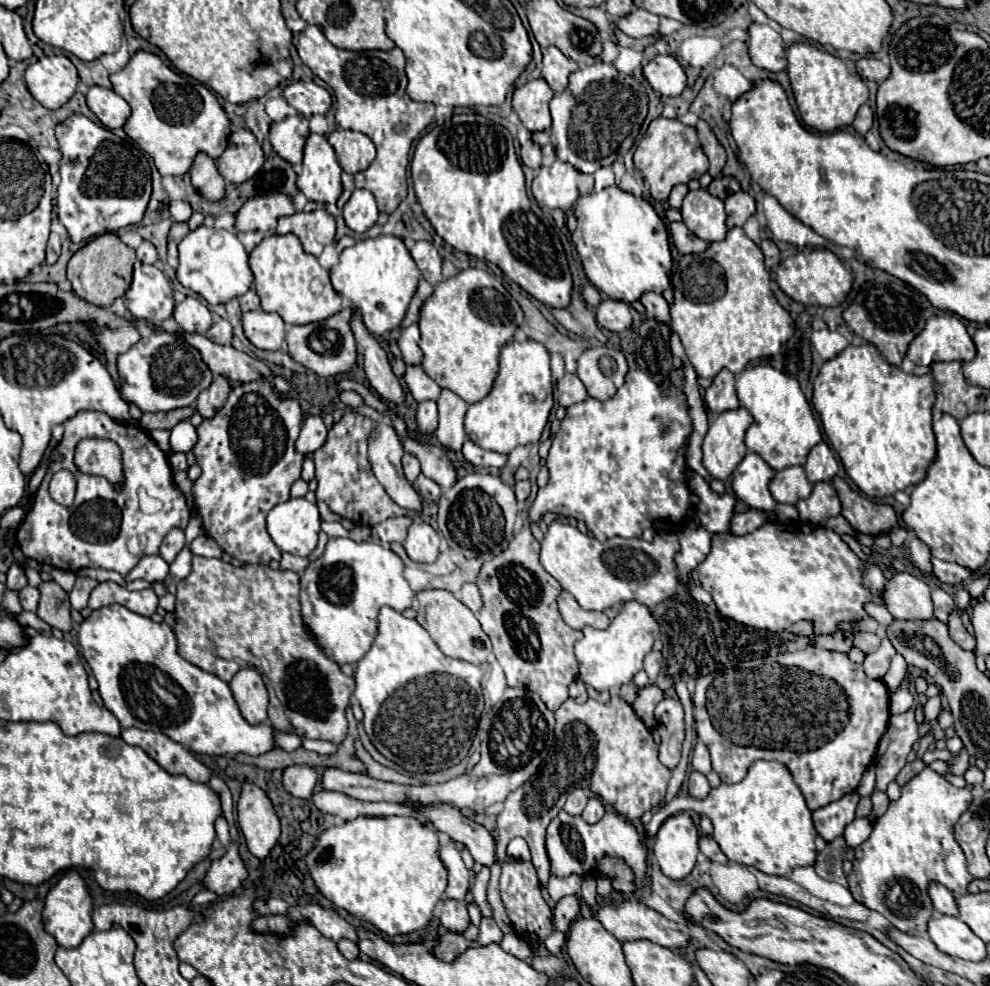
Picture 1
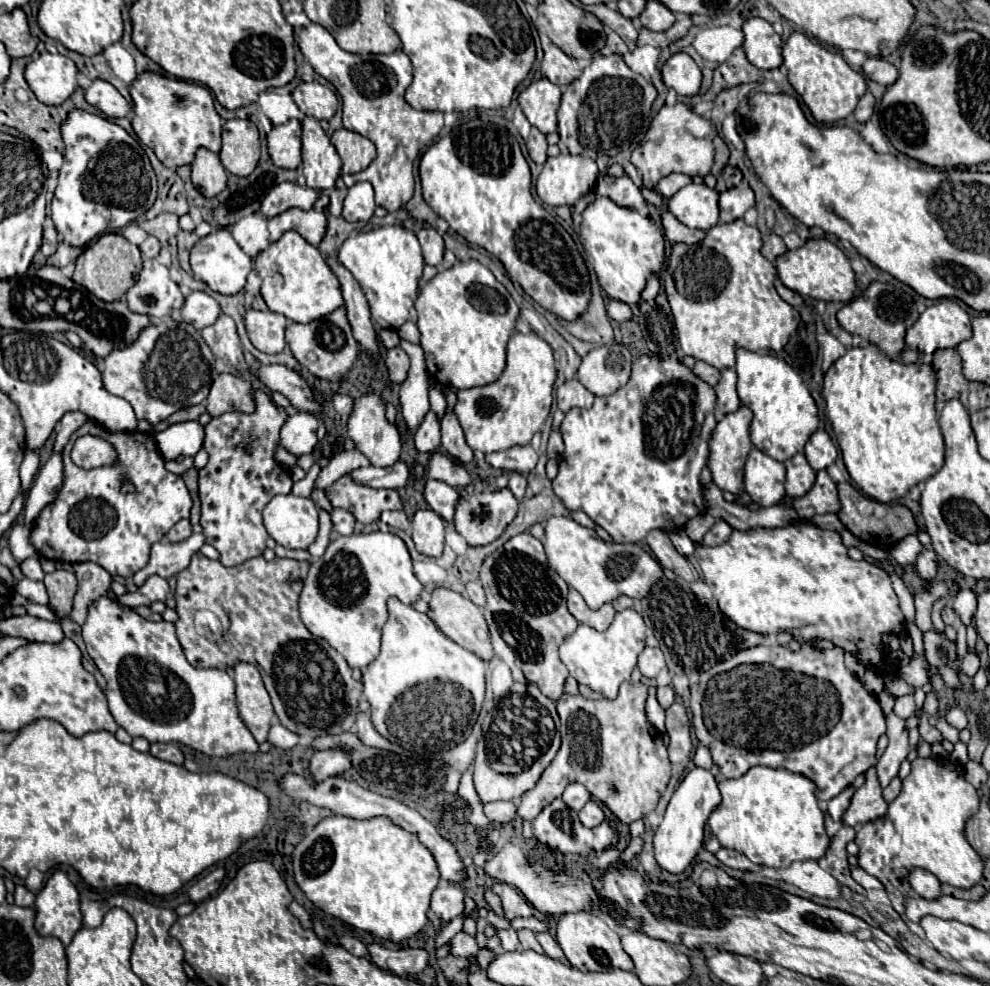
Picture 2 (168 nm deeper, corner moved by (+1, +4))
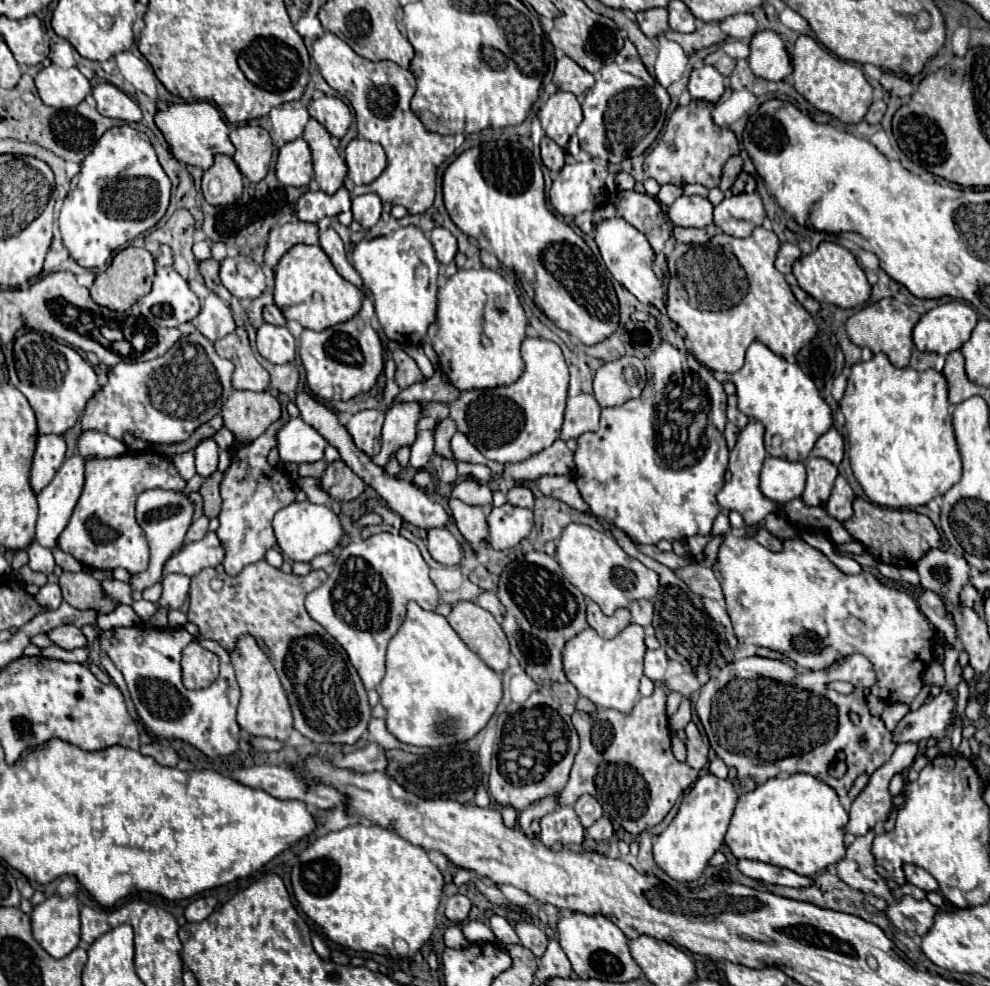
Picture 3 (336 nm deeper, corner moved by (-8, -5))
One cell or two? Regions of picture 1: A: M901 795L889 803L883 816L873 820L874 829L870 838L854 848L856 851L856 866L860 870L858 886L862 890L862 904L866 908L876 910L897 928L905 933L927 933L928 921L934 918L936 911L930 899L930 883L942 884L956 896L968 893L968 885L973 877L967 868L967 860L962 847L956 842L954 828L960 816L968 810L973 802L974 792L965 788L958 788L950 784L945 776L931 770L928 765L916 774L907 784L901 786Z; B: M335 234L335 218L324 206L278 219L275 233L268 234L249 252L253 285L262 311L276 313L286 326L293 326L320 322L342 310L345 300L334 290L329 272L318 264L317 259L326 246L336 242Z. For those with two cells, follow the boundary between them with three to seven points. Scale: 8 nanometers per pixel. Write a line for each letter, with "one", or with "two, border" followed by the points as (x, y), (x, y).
A: one
B: two, border (274, 233), (293, 233), (299, 240), (302, 248), (316, 257)

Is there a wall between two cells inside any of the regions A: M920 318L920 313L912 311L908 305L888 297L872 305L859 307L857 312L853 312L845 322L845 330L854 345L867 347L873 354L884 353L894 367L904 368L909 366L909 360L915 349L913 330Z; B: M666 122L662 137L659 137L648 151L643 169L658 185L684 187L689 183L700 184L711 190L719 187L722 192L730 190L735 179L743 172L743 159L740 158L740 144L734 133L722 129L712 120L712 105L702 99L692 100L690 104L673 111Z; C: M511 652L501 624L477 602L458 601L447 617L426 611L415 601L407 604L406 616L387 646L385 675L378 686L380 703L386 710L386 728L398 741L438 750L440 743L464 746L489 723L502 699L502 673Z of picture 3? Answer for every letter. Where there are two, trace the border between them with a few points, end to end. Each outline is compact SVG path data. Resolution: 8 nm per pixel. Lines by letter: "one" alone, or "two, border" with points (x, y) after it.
A: one
B: two, border (737, 154), (731, 156), (723, 164), (719, 186)
C: two, border (446, 617), (445, 619), (449, 626), (457, 636), (493, 670), (500, 674)

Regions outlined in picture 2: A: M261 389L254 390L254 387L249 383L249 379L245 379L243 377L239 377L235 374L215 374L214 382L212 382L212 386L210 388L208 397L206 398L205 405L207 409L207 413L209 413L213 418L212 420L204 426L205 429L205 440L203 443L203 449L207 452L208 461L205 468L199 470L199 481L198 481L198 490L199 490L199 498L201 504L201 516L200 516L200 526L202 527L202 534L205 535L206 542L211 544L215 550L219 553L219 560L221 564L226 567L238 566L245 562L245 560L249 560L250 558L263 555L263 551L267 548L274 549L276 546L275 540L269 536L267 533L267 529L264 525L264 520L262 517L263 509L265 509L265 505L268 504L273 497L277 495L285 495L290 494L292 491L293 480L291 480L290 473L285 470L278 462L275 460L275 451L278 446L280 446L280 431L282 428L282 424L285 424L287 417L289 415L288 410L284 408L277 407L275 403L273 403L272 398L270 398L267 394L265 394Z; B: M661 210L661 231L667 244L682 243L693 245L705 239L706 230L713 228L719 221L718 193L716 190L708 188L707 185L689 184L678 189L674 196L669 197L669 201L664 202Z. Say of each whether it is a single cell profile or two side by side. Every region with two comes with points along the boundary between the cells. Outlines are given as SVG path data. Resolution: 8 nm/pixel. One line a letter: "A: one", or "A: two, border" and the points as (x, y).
A: two, border (255, 390), (255, 409), (250, 413), (228, 411), (213, 417)
B: two, border (664, 209), (670, 211), (688, 227), (700, 228), (705, 231)

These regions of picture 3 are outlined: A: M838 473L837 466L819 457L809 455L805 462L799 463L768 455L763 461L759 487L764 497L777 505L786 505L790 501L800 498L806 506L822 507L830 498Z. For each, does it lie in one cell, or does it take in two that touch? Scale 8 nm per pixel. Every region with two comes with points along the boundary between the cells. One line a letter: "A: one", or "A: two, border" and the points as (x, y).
A: two, border (803, 463), (806, 476), (799, 497)

